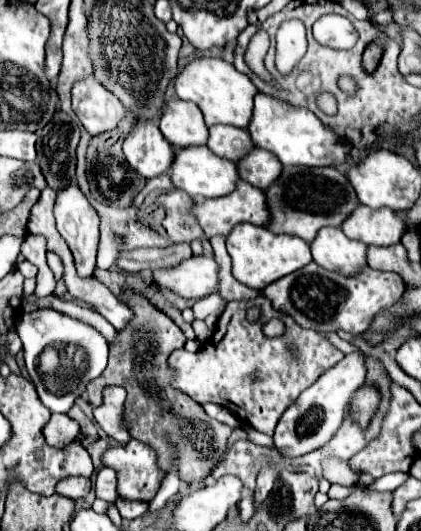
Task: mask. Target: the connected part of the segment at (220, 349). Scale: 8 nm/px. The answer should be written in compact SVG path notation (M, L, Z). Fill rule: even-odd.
M259 295L251 301L229 301L211 339L197 353L177 349L169 355L169 367L173 371L171 385L175 389L187 393L197 403L211 401L223 405L243 423L249 423L253 429L271 435L279 415L283 415L283 411L295 401L295 395L299 395L303 387L315 383L323 371L331 369L341 359L343 353L323 335L297 327L287 313L275 311L271 301ZM251 307L261 311L257 321L247 319L247 311ZM271 317L279 317L285 323L285 333L273 339L261 333L261 325ZM287 345L297 347L297 359L287 355Z

